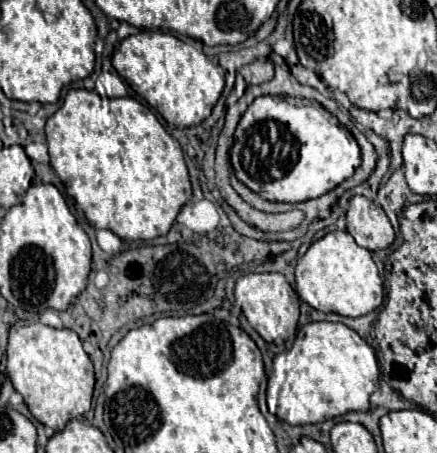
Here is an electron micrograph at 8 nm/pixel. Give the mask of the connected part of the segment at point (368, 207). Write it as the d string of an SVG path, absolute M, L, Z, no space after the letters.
M354 196L346 212L347 231L358 245L368 250L388 248L395 240L395 231L380 206L372 206L368 198Z

